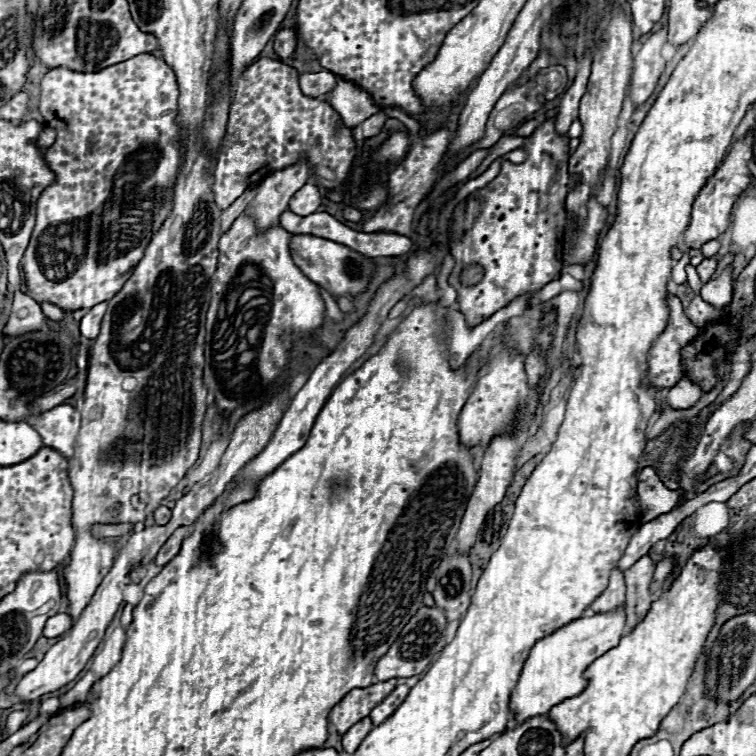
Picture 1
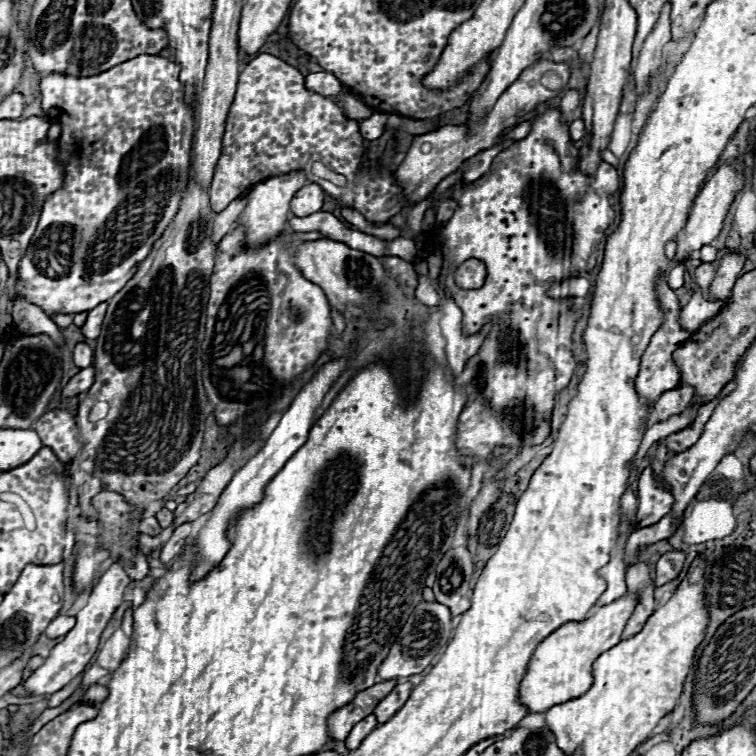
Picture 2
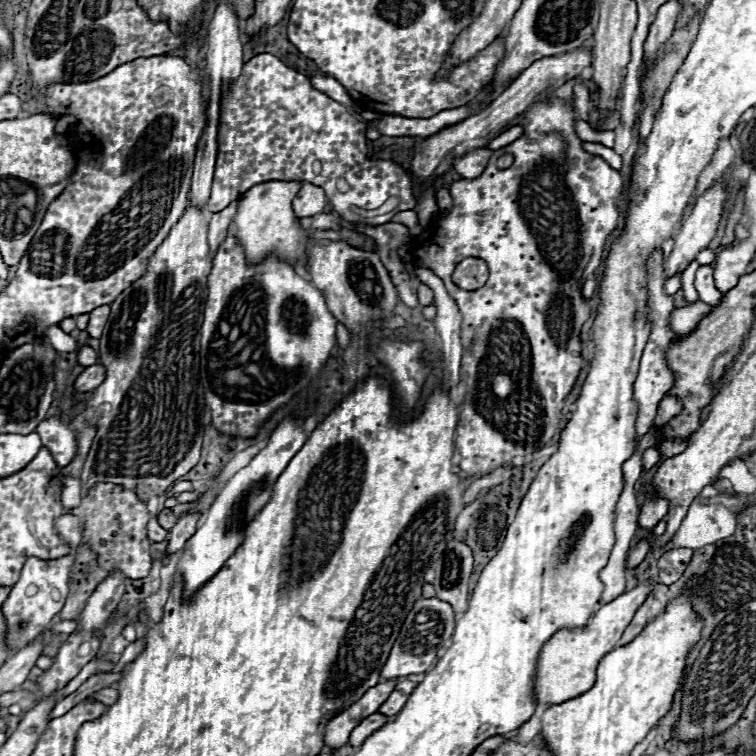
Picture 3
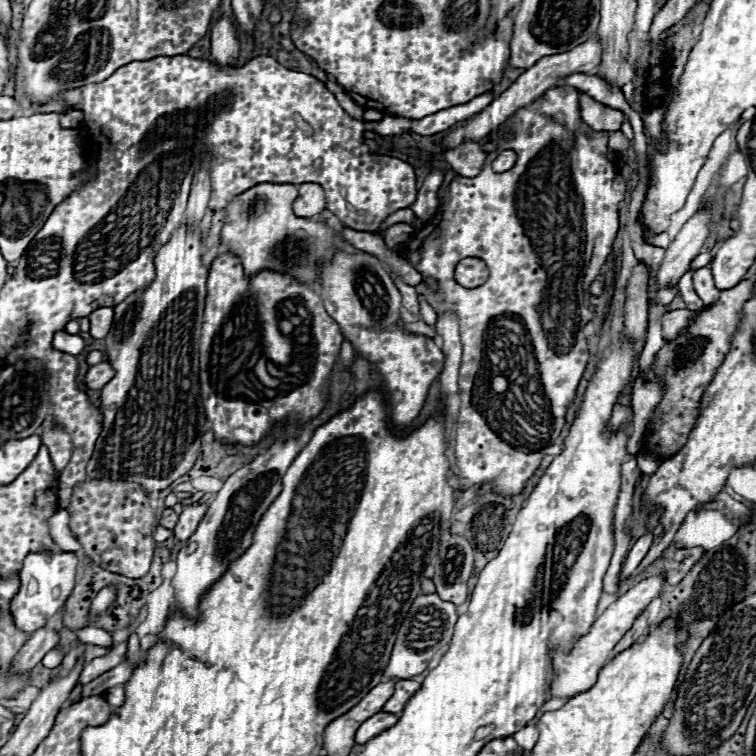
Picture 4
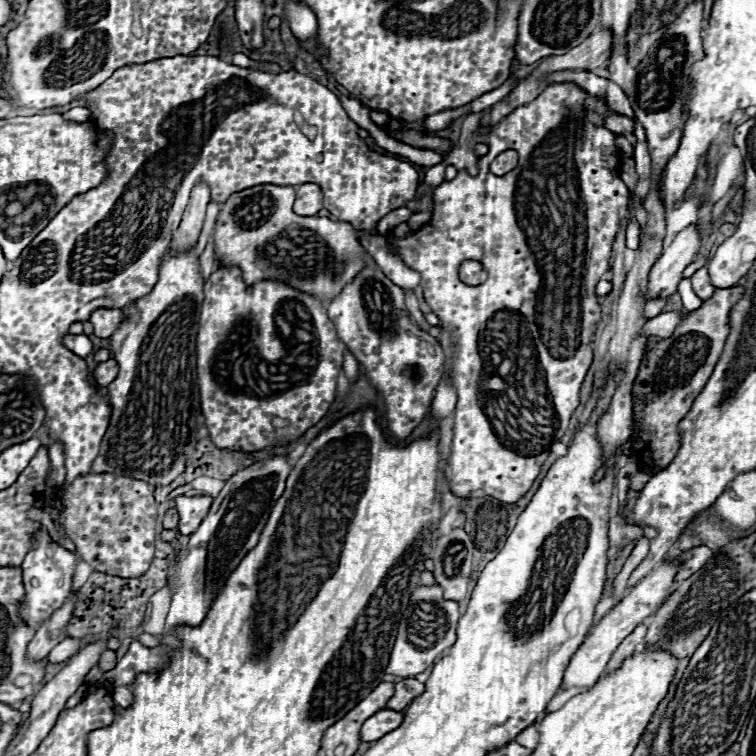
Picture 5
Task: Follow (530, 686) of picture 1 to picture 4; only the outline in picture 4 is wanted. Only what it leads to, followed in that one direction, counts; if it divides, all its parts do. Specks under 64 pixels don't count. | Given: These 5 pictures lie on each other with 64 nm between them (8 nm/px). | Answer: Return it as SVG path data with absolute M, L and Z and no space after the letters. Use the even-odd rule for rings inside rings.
M656 574L656 576L648 576L648 578L640 580L636 586L632 586L626 594L622 594L614 604L610 604L604 610L604 614L592 624L590 632L584 634L574 644L570 654L554 654L552 662L554 662L556 678L550 686L550 694L554 698L572 698L572 696L592 688L592 684L596 684L596 676L598 676L600 668L610 660L610 654L612 654L614 646L618 644L618 640L624 636L624 632L628 632L628 628L632 628L632 624L636 622L636 616L640 616L640 612L644 612L644 608L648 608L648 604L660 596L664 584L666 584L664 574Z

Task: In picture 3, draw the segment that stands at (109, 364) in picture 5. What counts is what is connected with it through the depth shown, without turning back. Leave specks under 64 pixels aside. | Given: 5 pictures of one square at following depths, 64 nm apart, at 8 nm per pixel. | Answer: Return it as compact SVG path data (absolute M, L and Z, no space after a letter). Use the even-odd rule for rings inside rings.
M94 364L88 366L74 382L76 392L90 392L94 388L98 388L102 382L106 380L106 368L102 364Z

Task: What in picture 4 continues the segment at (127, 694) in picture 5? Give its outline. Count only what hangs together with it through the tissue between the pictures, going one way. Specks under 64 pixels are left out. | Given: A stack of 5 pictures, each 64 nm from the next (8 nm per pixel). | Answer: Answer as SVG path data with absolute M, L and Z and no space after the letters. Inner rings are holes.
M124 686L110 688L110 690L104 694L104 698L108 700L110 706L120 706L120 704L124 704Z

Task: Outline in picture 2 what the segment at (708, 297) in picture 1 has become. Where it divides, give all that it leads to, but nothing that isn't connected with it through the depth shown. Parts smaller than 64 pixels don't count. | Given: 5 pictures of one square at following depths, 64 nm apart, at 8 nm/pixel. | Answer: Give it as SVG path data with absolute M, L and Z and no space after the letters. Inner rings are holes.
M732 252L732 254L724 254L720 258L720 264L716 266L716 276L714 282L710 286L710 292L716 300L728 300L732 294L732 288L744 268L746 262L746 254L742 252Z

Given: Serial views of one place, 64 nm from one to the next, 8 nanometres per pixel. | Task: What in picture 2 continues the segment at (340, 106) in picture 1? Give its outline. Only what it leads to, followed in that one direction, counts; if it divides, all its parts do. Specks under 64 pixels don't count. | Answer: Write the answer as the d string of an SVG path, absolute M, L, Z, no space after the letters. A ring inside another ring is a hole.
M348 90L342 92L342 96L338 98L338 104L344 108L344 114L352 120L364 120L364 118L372 116L372 110L368 106L364 106L364 102L360 98L356 98L354 94L350 94Z

